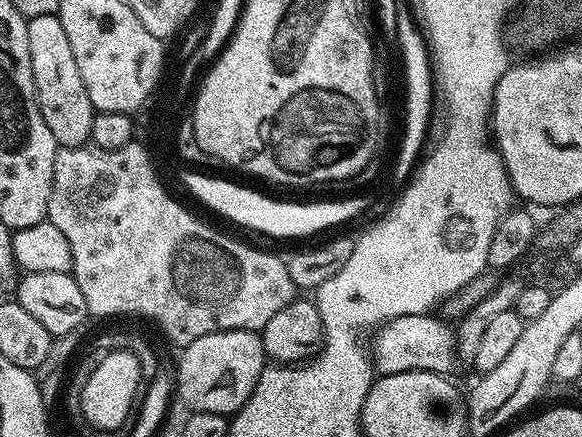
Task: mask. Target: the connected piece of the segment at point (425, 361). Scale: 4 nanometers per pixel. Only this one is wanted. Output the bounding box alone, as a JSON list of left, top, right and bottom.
[371,313,459,376]

